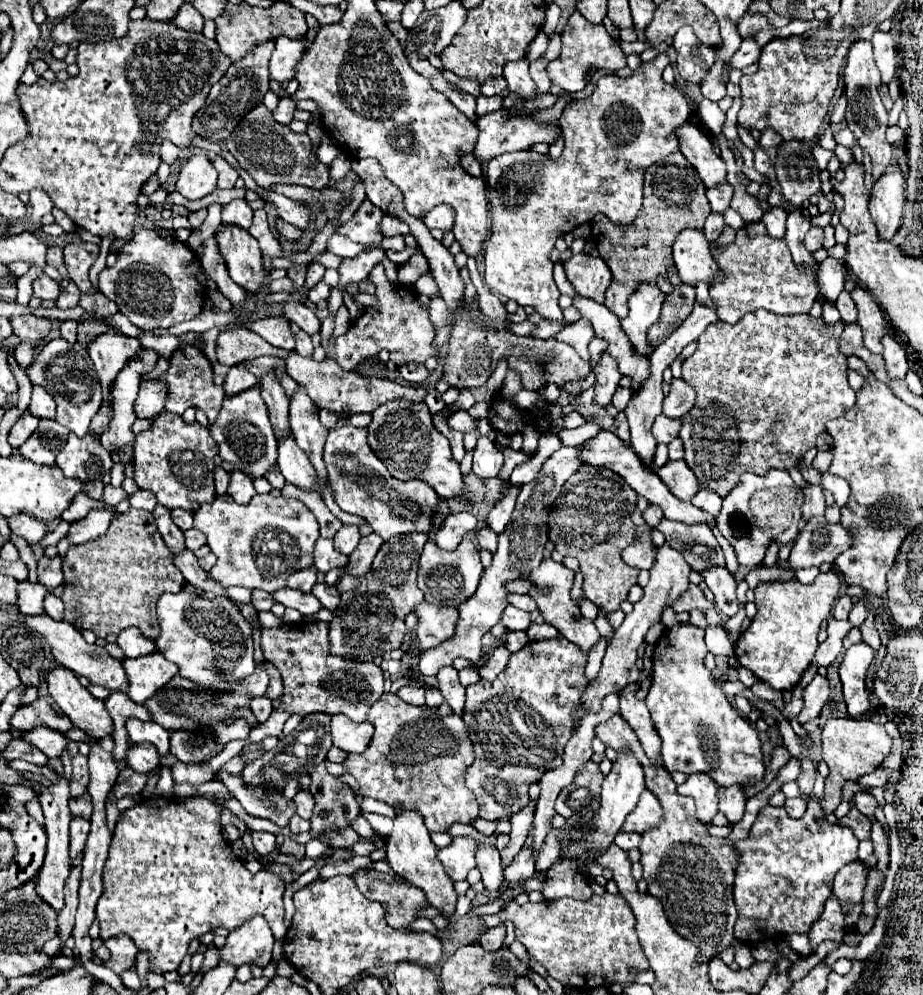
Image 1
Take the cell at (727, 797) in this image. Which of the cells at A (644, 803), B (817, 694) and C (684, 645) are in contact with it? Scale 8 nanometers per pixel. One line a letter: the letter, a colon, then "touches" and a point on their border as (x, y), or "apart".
A: apart
B: apart
C: touches (731, 785)

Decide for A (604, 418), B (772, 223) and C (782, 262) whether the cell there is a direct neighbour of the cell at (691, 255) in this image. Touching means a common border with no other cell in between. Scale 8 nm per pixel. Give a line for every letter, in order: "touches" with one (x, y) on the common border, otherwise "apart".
A: apart
B: apart
C: touches (714, 259)

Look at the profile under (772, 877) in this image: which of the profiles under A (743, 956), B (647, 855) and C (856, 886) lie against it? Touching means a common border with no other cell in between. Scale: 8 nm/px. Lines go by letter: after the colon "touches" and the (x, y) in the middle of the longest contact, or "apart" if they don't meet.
A: touches (741, 942)
B: touches (732, 890)
C: touches (838, 870)

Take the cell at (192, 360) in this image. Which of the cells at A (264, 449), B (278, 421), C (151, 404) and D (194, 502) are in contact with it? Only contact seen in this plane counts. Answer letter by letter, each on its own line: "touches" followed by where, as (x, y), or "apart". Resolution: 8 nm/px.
A: touches (218, 411)
B: apart
C: touches (166, 393)
D: touches (172, 412)

